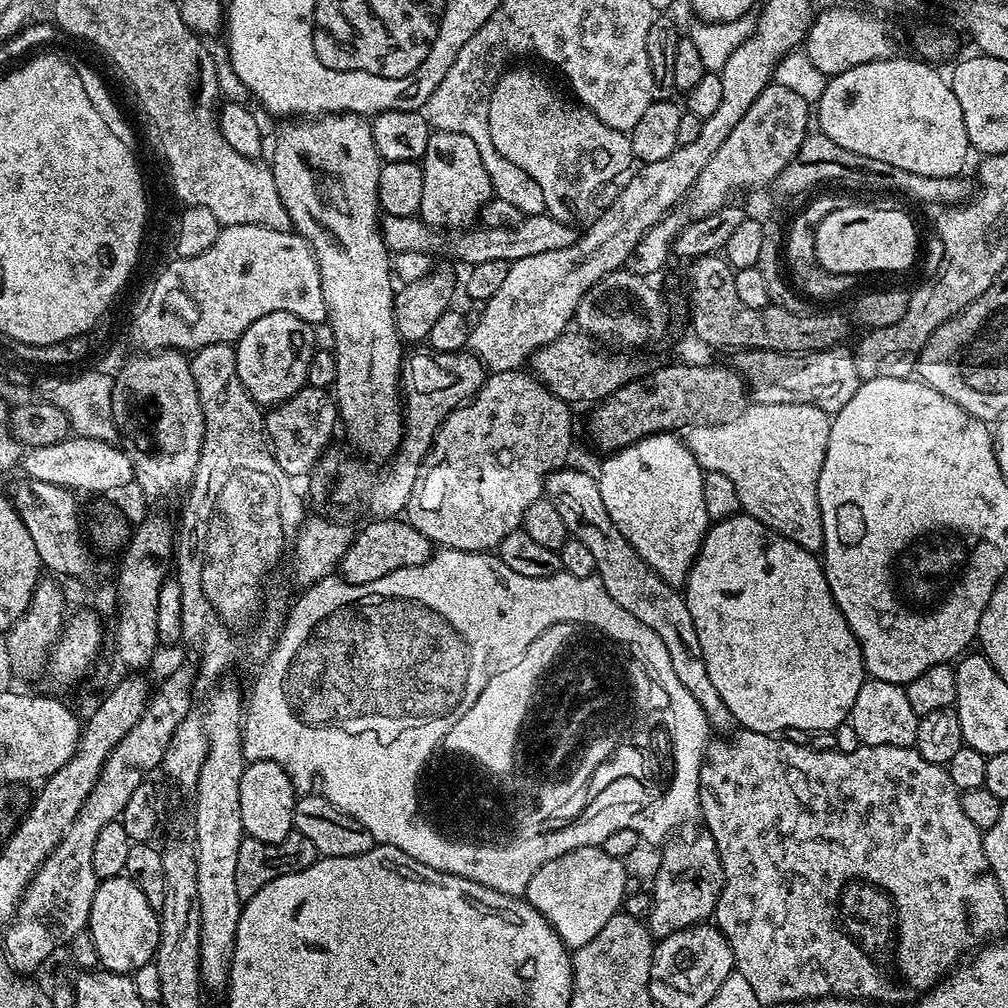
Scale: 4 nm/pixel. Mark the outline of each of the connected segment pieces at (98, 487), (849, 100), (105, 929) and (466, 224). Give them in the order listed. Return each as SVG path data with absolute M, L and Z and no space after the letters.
M72 434L68 439L54 442L50 446L27 449L22 457L23 475L30 480L62 486L76 494L116 492L127 484L131 485L135 474L129 453L123 447L120 449L118 445L116 442L102 442L98 438Z
M900 59L866 62L862 66L854 66L854 70L846 70L831 77L814 112L815 119L820 119L819 131L823 132L826 138L838 142L842 150L850 150L866 158L878 158L878 162L890 162L890 166L910 170L910 174L934 178L960 176L964 163L967 162L968 156L970 157L970 145L964 111L962 106L958 106L958 98L954 98L951 83L945 77L943 80L932 69L935 67L923 59Z
M121 874L97 883L87 931L93 938L99 967L103 971L134 974L142 966L153 963L160 941L160 918L157 909L146 902L142 890Z
M433 131L422 161L421 220L437 230L468 230L477 223L483 208L494 196L490 174L478 154L478 146L466 134Z

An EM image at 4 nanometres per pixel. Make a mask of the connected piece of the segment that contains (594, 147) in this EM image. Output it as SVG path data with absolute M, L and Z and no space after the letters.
M514 68L505 71L490 94L490 142L494 142L494 150L498 150L506 162L514 162L518 170L526 170L526 174L538 182L538 190L542 190L544 199L544 211L549 216L572 224L576 211L593 203L593 196L603 183L623 177L633 167L632 141L625 133L606 126L606 122L599 120L583 104L567 95L564 97L542 73L531 72L528 68Z

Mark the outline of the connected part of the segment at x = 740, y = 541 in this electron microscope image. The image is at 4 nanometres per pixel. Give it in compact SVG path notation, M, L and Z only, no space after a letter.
M737 514L725 520L718 520L704 534L700 553L697 554L696 561L692 563L692 569L688 571L688 581L682 586L682 595L690 610L690 618L694 618L694 630L698 630L698 646L702 646L706 674L710 674L710 682L714 682L714 690L722 694L722 702L726 702L726 710L730 710L733 721L741 729L749 728L755 732L769 734L784 734L789 728L835 730L851 717L854 698L858 698L858 690L862 690L866 679L862 650L842 610L838 610L834 602L834 594L830 594L823 563L813 553L798 546L790 538L770 530L753 516Z

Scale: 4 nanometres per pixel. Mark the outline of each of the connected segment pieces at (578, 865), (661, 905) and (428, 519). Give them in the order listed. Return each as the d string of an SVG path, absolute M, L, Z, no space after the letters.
M582 846L578 850L570 850L558 858L550 858L550 862L546 862L546 866L542 866L542 870L538 870L534 878L530 878L526 899L551 922L558 938L569 950L581 948L586 946L586 942L590 942L590 938L594 938L594 934L598 934L598 930L602 930L602 926L606 926L606 922L610 922L612 916L621 911L629 887L624 866L624 860L606 854L600 846Z
M707 830L699 831L681 831L663 845L664 853L660 856L660 865L650 887L652 912L646 921L653 937L661 938L683 928L703 924L715 913L724 885L722 862L714 838Z
M527 371L491 373L467 404L455 408L440 423L432 448L418 470L418 478L414 478L414 490L410 490L408 523L422 530L441 549L486 553L499 549L502 538L517 531L524 523L526 510L544 496L544 479L569 463L572 412L565 400L556 397Z

